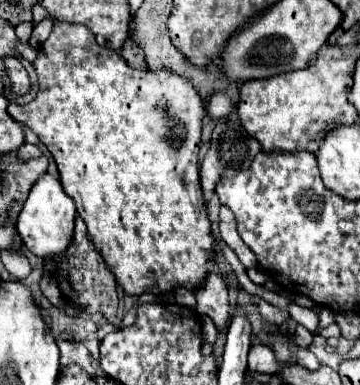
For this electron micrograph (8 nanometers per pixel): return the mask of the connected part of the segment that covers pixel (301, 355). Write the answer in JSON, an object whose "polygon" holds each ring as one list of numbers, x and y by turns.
{"polygon":[[299,349,297,363,299,365,305,365,307,369,319,369,319,361,317,361,317,357,309,349]]}

